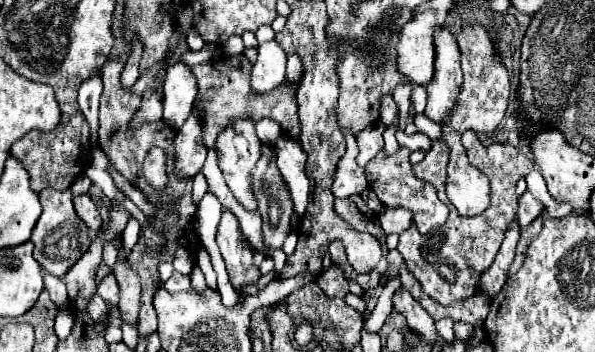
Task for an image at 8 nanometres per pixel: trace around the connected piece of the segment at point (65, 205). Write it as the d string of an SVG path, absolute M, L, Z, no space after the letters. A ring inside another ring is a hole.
M43 189L39 193L39 201L41 201L43 213L31 233L31 243L35 245L33 255L47 273L51 273L55 277L63 277L69 271L69 267L73 267L73 263L79 261L81 255L85 253L85 249L91 241L91 231L85 227L85 223L77 217L77 213L73 209L71 189L67 189L67 191Z

